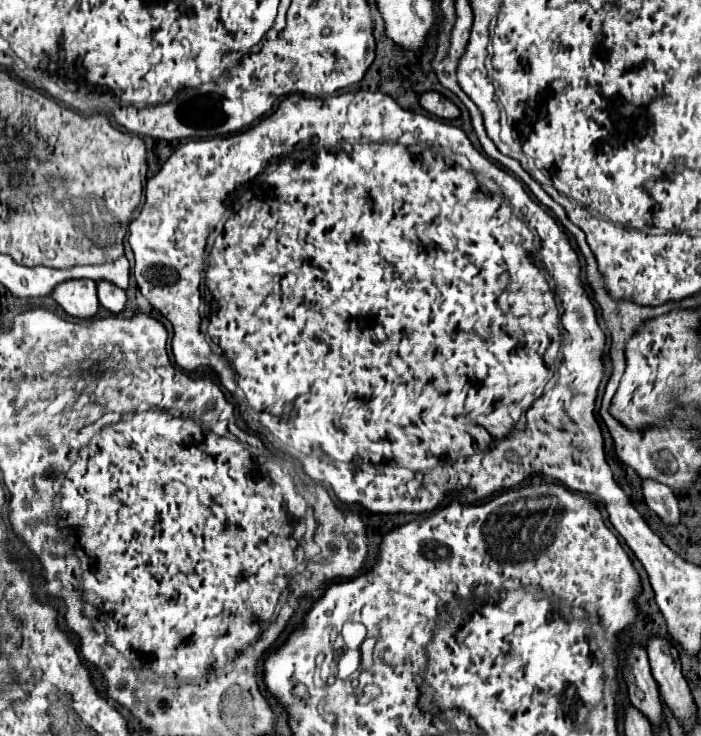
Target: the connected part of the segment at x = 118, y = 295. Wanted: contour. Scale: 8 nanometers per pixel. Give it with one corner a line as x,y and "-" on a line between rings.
97,281
97,295
99,303
111,313
121,313
127,301
125,291
117,289
117,285
109,285
109,281

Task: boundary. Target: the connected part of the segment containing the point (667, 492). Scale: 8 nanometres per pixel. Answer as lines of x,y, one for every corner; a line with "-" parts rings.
643,479
641,489
649,509
653,509
665,523
679,523
679,505
671,487
665,487
653,479

